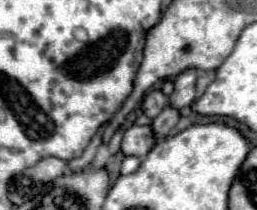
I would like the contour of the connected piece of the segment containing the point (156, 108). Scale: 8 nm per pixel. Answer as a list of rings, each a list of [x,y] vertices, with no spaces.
[[[153,90],[153,92],[149,92],[145,98],[143,98],[143,112],[153,120],[161,110],[163,110],[163,106],[167,104],[167,96],[161,92],[161,90]]]

